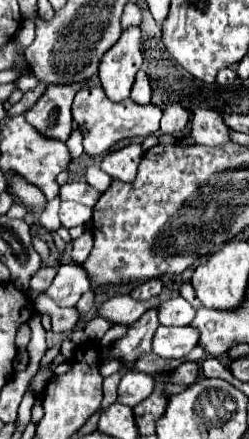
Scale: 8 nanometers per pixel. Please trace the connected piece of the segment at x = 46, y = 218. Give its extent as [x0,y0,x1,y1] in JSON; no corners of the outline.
[40,197,61,232]

